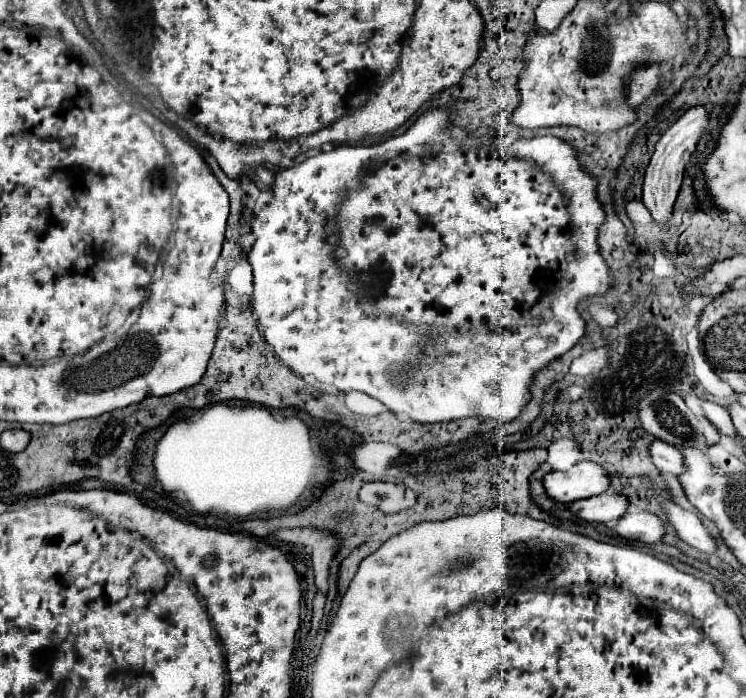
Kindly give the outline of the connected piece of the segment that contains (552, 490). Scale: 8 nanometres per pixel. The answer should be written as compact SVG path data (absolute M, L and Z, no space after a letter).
M583 461L567 471L553 471L543 477L547 497L559 503L573 503L587 499L599 493L605 493L611 487L609 471L593 461Z

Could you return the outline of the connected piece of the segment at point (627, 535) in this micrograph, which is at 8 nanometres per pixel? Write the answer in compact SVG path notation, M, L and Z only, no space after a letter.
M639 511L639 513L625 515L617 523L615 531L627 541L639 541L639 543L651 545L665 537L665 521L655 513Z

